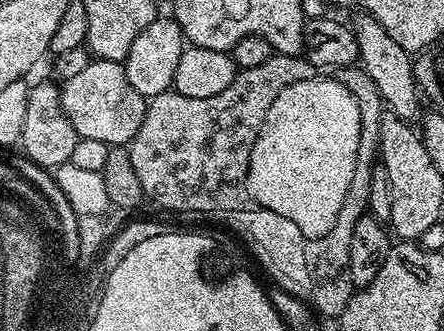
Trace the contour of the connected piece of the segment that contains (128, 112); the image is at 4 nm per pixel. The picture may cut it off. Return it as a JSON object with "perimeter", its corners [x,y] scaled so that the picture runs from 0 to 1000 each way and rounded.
{"perimeter":[[[207,178],[164,239],[140,248],[133,287],[155,372],[191,420],[227,420],[252,444],[284,441],[309,408],[331,344],[333,296],[300,269],[266,184]]]}

